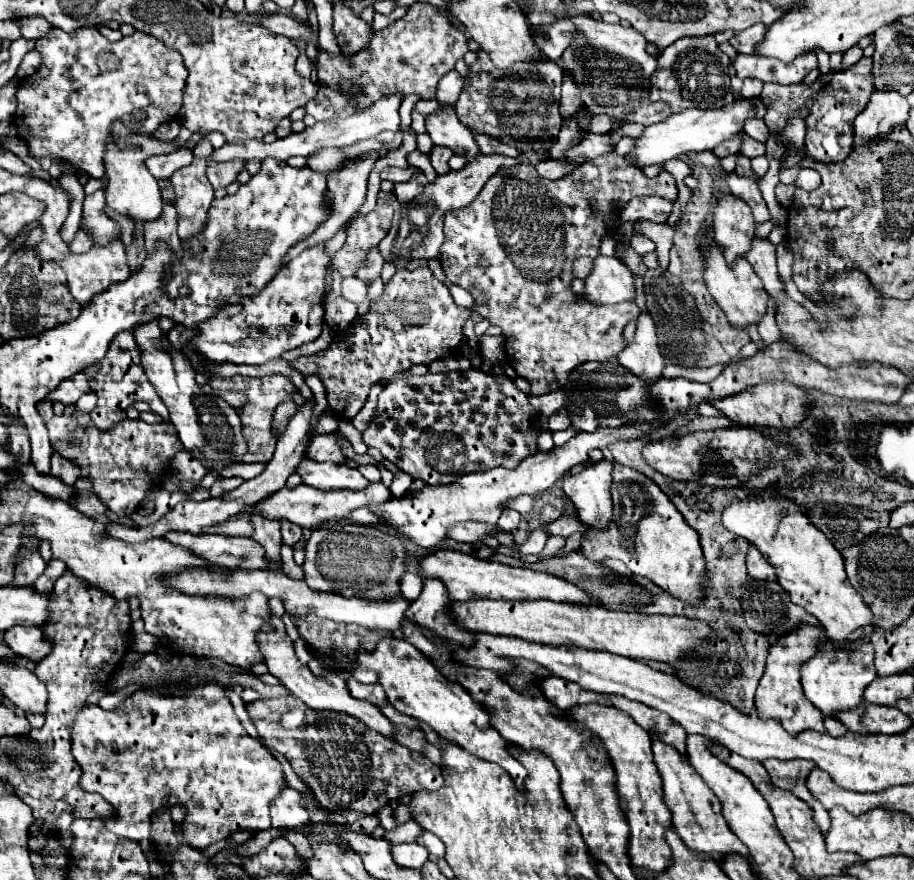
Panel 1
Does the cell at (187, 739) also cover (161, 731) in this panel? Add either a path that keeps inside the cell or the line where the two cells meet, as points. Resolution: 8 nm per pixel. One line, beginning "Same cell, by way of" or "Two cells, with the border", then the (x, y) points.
Same cell, by way of (175, 735)

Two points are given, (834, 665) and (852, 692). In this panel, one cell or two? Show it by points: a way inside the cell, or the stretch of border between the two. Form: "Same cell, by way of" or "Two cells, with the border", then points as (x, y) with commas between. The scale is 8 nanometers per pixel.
Same cell, by way of (847, 691)

